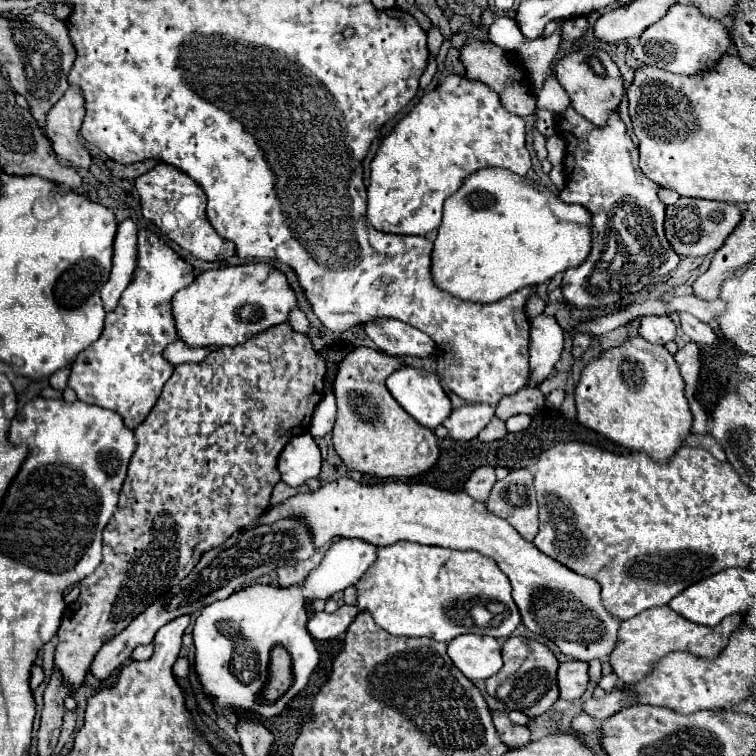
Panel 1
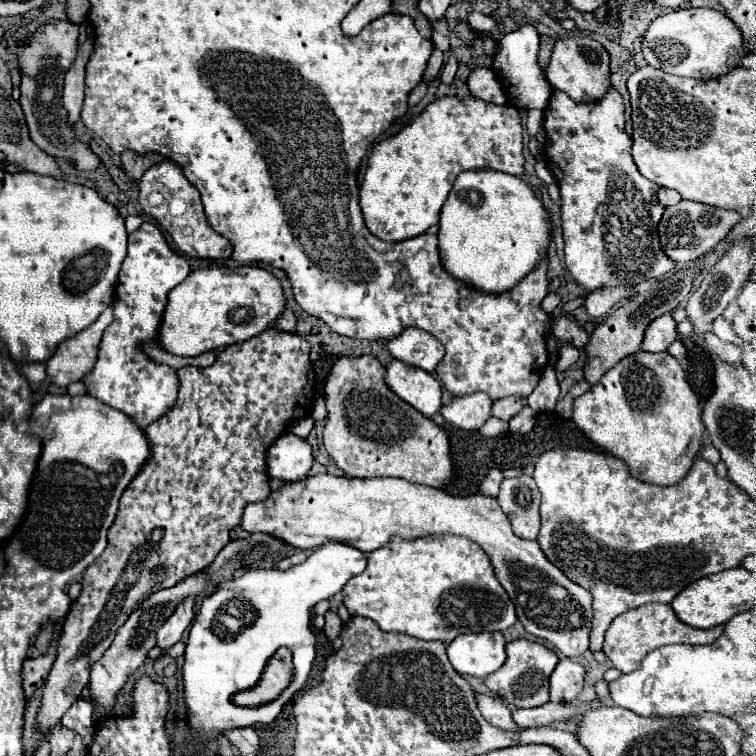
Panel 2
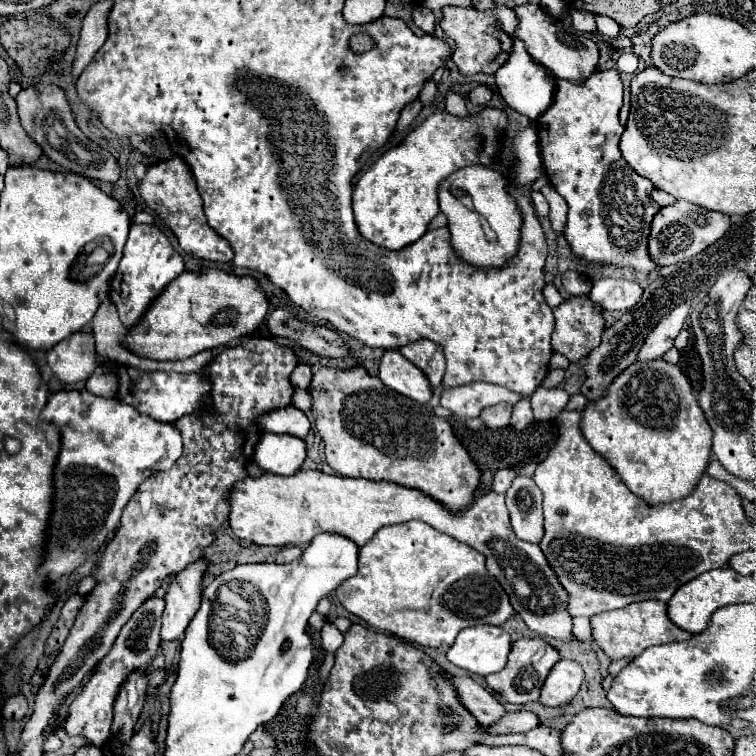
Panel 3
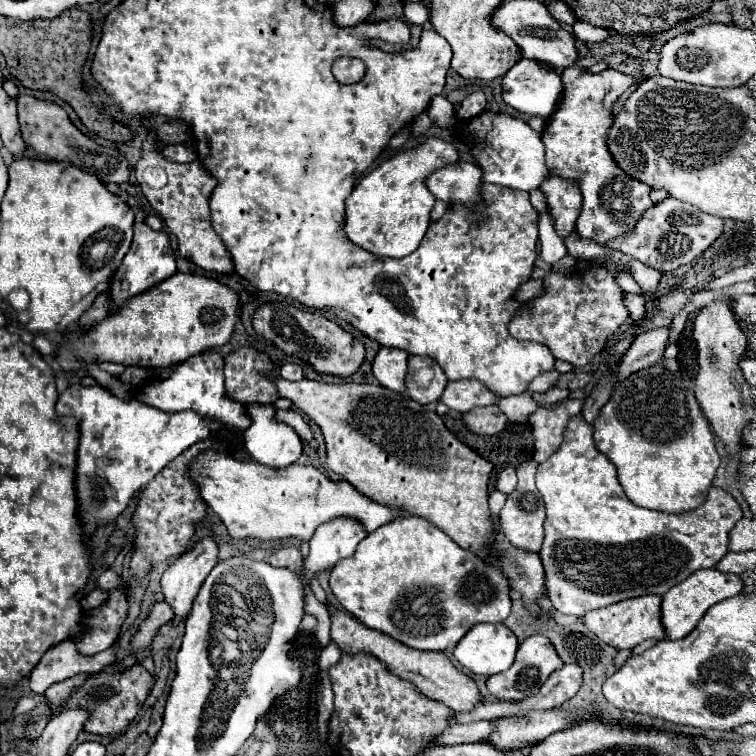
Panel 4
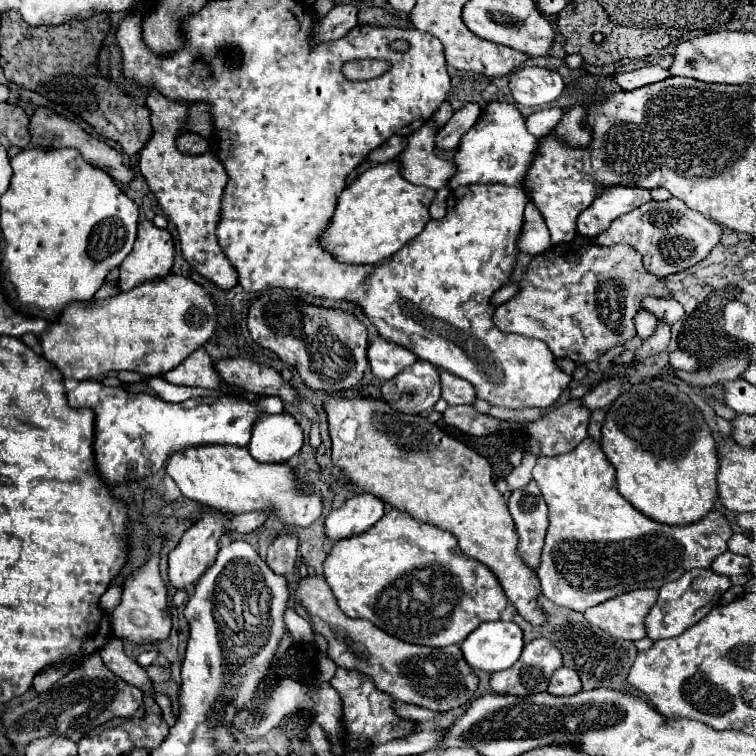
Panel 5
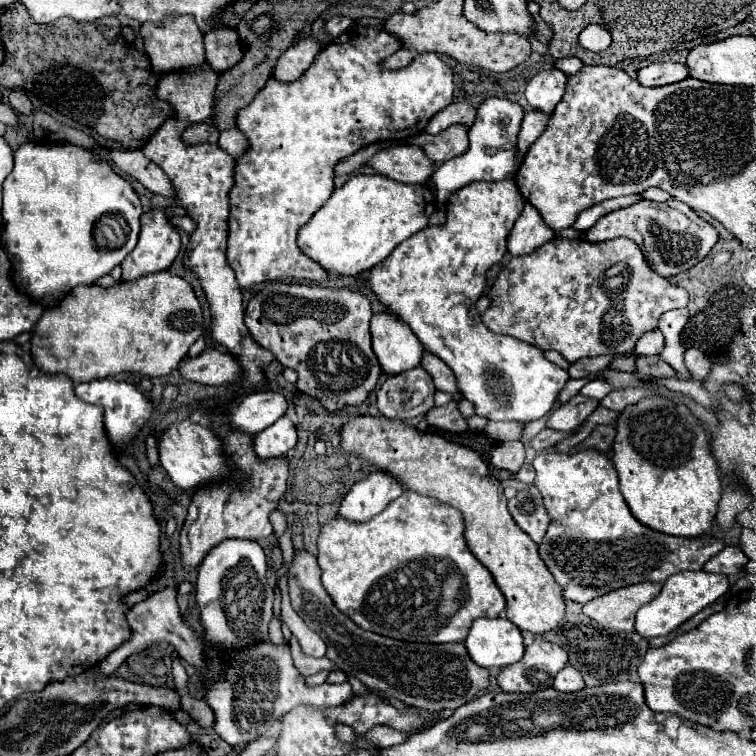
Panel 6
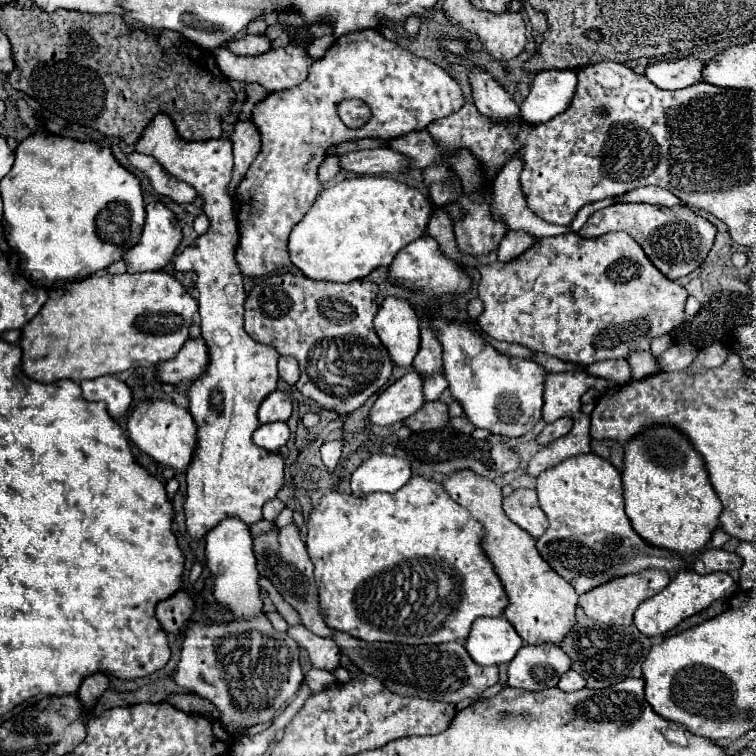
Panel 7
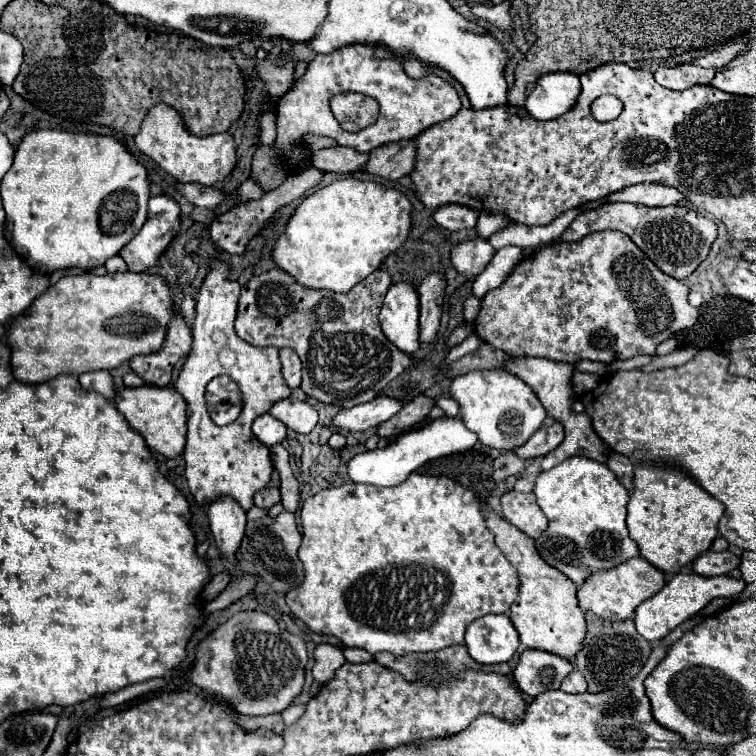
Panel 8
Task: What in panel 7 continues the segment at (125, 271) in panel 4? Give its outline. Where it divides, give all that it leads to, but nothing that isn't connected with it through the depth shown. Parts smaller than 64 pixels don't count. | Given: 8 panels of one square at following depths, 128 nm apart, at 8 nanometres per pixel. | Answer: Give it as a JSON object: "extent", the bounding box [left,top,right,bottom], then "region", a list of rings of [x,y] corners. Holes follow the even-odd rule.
{"extent":[122,202,182,274],"region":[[[162,202],[148,204],[142,238],[122,256],[122,260],[130,274],[162,270],[172,260],[180,240],[182,230],[174,214]]]}

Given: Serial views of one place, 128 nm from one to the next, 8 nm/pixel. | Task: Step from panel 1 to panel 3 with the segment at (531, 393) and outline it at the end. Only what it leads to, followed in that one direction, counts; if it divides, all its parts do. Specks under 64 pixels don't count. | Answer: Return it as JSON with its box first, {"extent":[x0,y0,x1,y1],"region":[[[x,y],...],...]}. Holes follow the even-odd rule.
{"extent":[480,404,512,428],"region":[[[496,404],[496,406],[488,406],[482,410],[480,420],[488,426],[488,428],[504,428],[508,426],[508,420],[512,416],[512,408],[510,404]]]}

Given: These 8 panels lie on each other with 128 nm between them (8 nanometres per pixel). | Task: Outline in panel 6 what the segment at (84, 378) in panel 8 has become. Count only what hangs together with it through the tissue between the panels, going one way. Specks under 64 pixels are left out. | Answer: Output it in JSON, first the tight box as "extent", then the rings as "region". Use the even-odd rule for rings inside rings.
{"extent":[74,378,154,450],"region":[[[112,378],[92,380],[88,384],[78,384],[74,388],[74,392],[80,400],[84,400],[88,404],[100,404],[104,408],[104,426],[106,426],[106,434],[108,434],[114,450],[122,450],[122,448],[130,446],[132,440],[142,432],[142,428],[154,414],[154,404],[128,382],[118,382]]]}

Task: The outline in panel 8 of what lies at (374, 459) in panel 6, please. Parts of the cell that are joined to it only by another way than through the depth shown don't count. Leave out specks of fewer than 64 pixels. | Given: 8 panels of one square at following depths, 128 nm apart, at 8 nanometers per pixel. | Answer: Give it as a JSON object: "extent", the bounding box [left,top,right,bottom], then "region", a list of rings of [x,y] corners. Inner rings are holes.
{"extent":[480,504,586,660],"region":[[[480,504],[480,508],[490,532],[496,536],[496,546],[506,556],[506,560],[518,570],[520,588],[518,588],[518,598],[510,606],[510,620],[516,632],[520,634],[520,642],[526,644],[528,648],[554,652],[558,656],[572,660],[574,654],[580,650],[586,634],[584,612],[580,610],[576,600],[578,586],[572,584],[560,570],[548,566],[540,558],[534,540],[530,536],[524,536],[524,532],[504,522],[504,518],[492,512],[488,504]]]}

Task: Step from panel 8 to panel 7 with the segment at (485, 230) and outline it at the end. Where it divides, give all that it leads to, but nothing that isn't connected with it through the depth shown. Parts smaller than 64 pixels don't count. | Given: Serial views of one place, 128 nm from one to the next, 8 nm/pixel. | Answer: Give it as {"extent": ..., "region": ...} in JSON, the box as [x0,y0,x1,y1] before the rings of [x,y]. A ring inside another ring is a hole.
{"extent":[492,152,570,238],"region":[[[516,152],[494,178],[494,202],[492,214],[506,222],[510,230],[526,230],[536,238],[542,236],[560,236],[570,232],[568,226],[554,226],[540,220],[524,202],[524,192],[518,184],[522,172],[522,154]]]}

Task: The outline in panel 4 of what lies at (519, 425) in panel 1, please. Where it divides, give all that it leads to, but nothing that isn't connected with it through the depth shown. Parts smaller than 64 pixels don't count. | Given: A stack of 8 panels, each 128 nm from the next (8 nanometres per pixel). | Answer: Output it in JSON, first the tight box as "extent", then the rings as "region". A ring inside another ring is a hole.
{"extent":[498,392,538,422],"region":[[[524,392],[518,396],[508,396],[498,402],[498,408],[504,408],[504,414],[510,422],[526,422],[528,416],[538,408],[532,398]]]}

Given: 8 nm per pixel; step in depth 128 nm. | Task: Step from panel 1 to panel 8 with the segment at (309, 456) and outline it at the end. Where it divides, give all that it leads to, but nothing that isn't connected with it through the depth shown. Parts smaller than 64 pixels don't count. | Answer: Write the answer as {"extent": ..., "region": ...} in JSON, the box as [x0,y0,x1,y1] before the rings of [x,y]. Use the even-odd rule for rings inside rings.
{"extent":[252,414,286,448],"region":[[[262,414],[254,420],[252,432],[268,448],[274,446],[274,444],[282,444],[284,438],[286,438],[286,426],[280,420],[276,420],[268,414]]]}

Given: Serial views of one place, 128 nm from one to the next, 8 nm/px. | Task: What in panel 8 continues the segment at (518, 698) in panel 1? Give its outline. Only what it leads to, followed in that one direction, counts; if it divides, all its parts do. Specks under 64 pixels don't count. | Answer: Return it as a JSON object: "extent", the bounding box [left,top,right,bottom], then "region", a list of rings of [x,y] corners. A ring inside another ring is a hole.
{"extent":[512,648,574,698],"region":[[[524,648],[520,652],[520,660],[516,668],[512,670],[512,676],[518,682],[518,686],[534,698],[540,692],[560,688],[560,682],[572,670],[574,664],[570,660],[564,660],[562,656],[544,650]]]}

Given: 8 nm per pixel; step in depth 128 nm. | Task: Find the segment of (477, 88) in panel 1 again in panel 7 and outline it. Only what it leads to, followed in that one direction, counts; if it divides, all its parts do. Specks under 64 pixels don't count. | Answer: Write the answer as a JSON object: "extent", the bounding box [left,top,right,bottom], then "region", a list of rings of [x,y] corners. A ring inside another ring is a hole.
{"extent":[288,176,432,282],"region":[[[358,176],[326,188],[310,212],[300,220],[288,242],[290,260],[312,280],[352,282],[380,266],[388,266],[396,252],[426,232],[432,206],[428,198],[408,184]]]}

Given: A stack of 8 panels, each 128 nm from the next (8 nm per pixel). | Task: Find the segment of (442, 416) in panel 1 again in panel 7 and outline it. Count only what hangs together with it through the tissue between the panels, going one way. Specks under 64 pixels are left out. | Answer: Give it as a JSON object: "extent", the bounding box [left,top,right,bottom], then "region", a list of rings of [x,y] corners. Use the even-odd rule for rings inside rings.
{"extent":[374,298,420,368],"region":[[[386,298],[374,318],[374,330],[394,366],[410,368],[420,346],[420,320],[406,300]]]}

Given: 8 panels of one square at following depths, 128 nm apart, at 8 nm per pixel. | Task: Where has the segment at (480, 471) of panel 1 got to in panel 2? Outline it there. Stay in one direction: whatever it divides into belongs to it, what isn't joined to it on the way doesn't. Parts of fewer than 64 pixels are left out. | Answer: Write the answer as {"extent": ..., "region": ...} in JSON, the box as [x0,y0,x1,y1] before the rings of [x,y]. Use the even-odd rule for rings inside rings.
{"extent":[478,470,502,496],"region":[[[490,470],[488,476],[480,482],[478,486],[478,492],[484,494],[484,496],[498,496],[498,486],[500,486],[500,480],[502,480],[502,472],[500,470]]]}

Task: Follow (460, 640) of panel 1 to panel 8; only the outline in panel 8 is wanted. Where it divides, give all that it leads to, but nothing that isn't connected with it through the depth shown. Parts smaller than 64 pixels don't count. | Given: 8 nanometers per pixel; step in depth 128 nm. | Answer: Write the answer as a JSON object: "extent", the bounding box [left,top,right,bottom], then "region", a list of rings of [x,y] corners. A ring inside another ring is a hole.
{"extent":[466,614,518,664],"region":[[[488,614],[466,628],[466,648],[478,664],[508,662],[518,644],[518,632],[506,614]]]}

